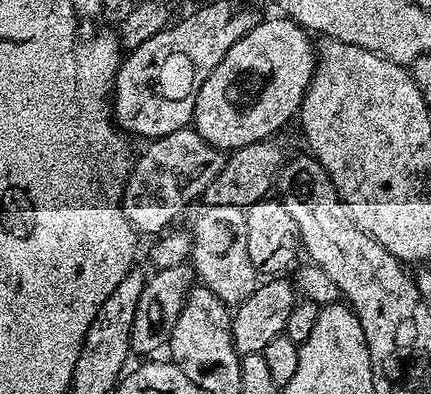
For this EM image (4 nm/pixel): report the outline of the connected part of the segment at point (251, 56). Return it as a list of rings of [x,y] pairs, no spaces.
[[[286,17],[278,18],[264,18],[249,34],[241,37],[241,41],[237,41],[237,45],[225,53],[221,65],[209,73],[209,81],[201,85],[201,93],[197,93],[193,130],[209,146],[221,152],[230,153],[250,143],[270,140],[275,135],[274,131],[281,130],[299,114],[299,106],[315,72],[317,51],[313,43],[311,47],[312,36],[298,23]]]

